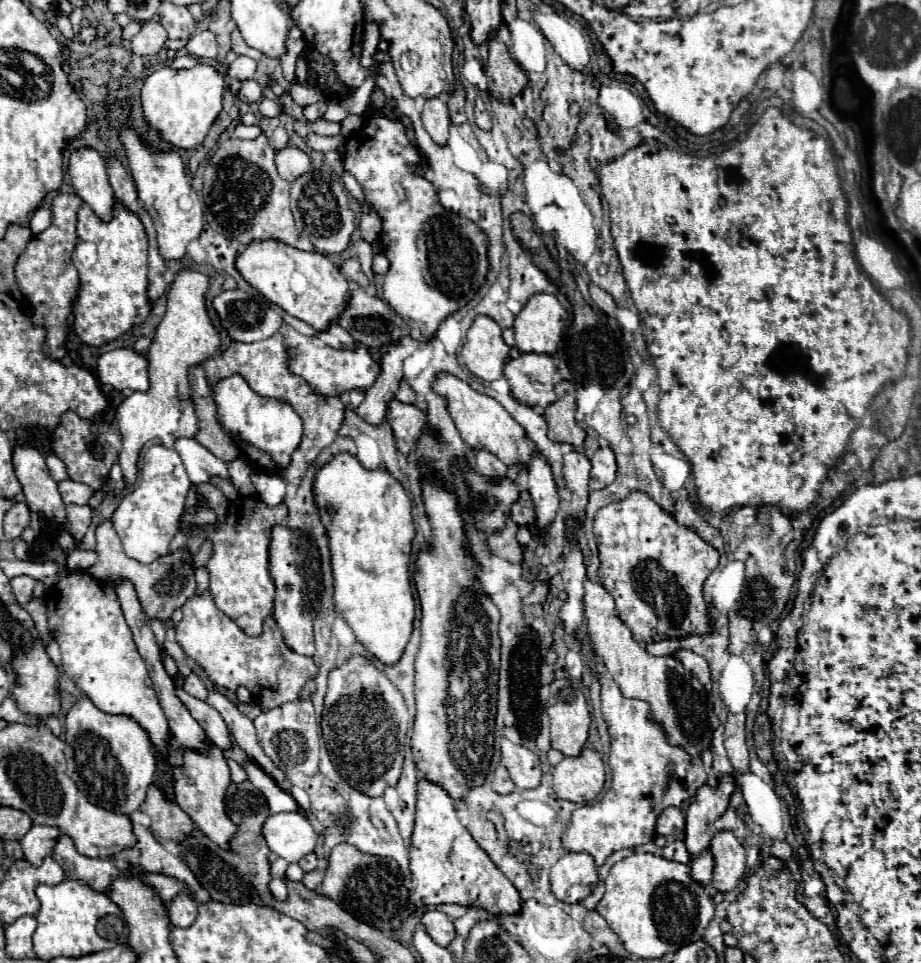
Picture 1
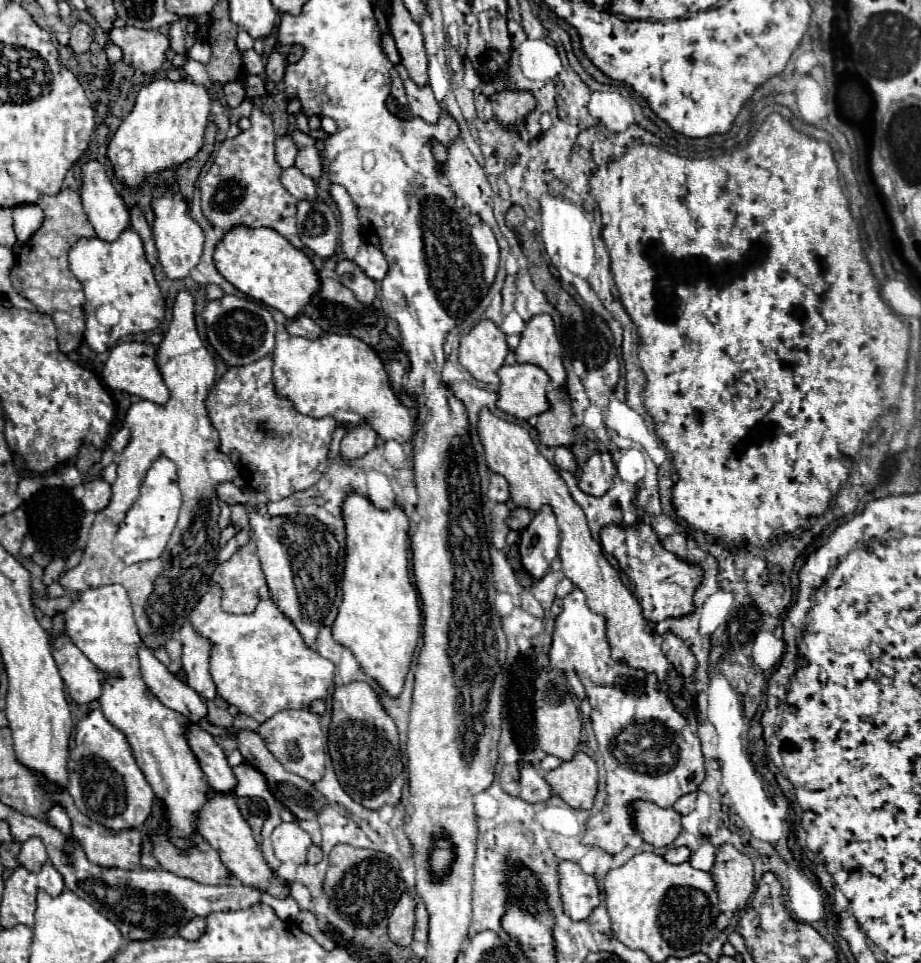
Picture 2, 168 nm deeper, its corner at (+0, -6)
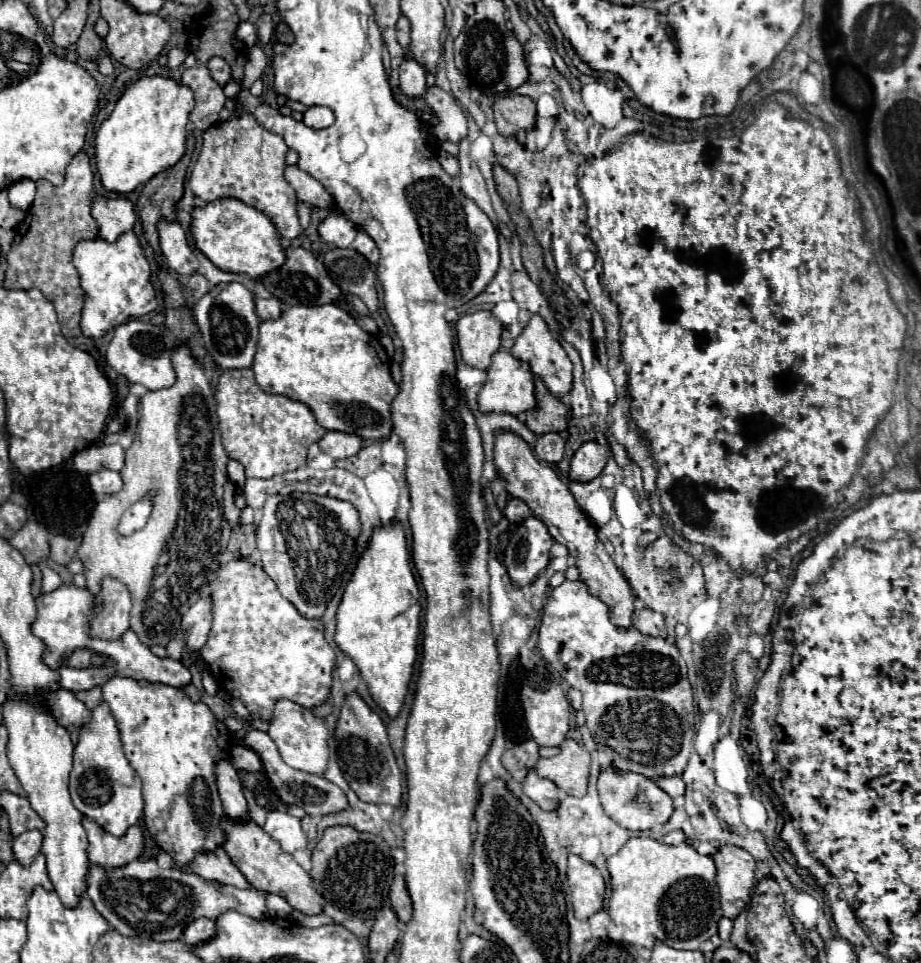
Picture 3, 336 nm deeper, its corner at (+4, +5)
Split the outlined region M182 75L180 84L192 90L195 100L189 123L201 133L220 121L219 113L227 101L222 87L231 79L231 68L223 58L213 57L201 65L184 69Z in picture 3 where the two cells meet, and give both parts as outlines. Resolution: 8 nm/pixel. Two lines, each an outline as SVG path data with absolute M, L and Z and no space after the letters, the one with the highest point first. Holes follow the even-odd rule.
M213 57L203 64L207 67L207 70L209 70L211 78L221 87L224 87L231 79L231 68L223 58Z
M204 64L184 69L182 75L180 84L192 90L195 100L189 123L191 128L195 126L197 133L201 133L220 121L219 113L225 107L227 96L223 94L223 88L211 78Z

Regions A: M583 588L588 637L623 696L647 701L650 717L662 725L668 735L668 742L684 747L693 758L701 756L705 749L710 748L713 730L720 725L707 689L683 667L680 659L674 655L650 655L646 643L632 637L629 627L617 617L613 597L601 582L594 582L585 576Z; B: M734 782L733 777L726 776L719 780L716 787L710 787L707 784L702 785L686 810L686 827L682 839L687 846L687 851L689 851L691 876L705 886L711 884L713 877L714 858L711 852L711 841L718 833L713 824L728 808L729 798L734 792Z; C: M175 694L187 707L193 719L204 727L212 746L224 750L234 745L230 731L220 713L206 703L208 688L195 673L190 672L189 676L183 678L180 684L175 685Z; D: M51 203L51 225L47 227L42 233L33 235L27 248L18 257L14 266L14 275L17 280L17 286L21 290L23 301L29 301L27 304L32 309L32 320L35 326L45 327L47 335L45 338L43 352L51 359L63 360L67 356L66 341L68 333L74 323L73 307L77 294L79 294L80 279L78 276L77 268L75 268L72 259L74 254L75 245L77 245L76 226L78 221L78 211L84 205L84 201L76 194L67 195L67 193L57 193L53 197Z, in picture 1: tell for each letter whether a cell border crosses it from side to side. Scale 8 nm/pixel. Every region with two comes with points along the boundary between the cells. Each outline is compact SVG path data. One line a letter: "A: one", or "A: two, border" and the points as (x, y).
A: one
B: one
C: two, border (179, 684), (189, 693), (205, 701)
D: one

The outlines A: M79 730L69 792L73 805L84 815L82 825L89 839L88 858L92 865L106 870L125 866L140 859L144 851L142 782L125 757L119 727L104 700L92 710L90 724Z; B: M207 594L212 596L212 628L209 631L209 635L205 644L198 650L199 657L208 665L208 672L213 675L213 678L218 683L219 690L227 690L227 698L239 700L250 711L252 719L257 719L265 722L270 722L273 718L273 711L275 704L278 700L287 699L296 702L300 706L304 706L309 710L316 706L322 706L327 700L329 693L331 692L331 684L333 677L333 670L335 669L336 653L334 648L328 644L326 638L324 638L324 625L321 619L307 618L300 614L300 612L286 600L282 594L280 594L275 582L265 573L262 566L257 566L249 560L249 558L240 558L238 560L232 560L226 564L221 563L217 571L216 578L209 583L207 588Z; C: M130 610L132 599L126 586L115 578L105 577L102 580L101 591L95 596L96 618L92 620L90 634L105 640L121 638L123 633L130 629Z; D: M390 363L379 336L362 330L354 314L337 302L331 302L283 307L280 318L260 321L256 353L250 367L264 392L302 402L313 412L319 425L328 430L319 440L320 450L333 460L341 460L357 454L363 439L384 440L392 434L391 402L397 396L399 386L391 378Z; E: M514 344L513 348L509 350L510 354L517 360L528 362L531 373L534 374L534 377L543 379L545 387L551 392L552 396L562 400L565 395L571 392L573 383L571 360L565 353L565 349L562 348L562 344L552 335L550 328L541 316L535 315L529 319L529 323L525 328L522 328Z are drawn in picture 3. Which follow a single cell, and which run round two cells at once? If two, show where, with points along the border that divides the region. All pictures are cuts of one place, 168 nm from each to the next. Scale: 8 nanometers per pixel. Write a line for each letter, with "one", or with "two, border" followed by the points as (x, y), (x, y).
A: two, border (84, 817), (89, 817), (96, 821), (115, 836), (123, 834), (135, 823), (140, 823)
B: one
C: one
D: two, border (328, 431), (335, 430), (355, 433), (362, 439)
E: one

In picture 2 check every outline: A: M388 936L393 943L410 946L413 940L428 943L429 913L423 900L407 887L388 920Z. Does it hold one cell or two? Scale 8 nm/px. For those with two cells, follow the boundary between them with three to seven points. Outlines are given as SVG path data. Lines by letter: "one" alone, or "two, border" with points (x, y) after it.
A: two, border (419, 899), (414, 909), (414, 939)

